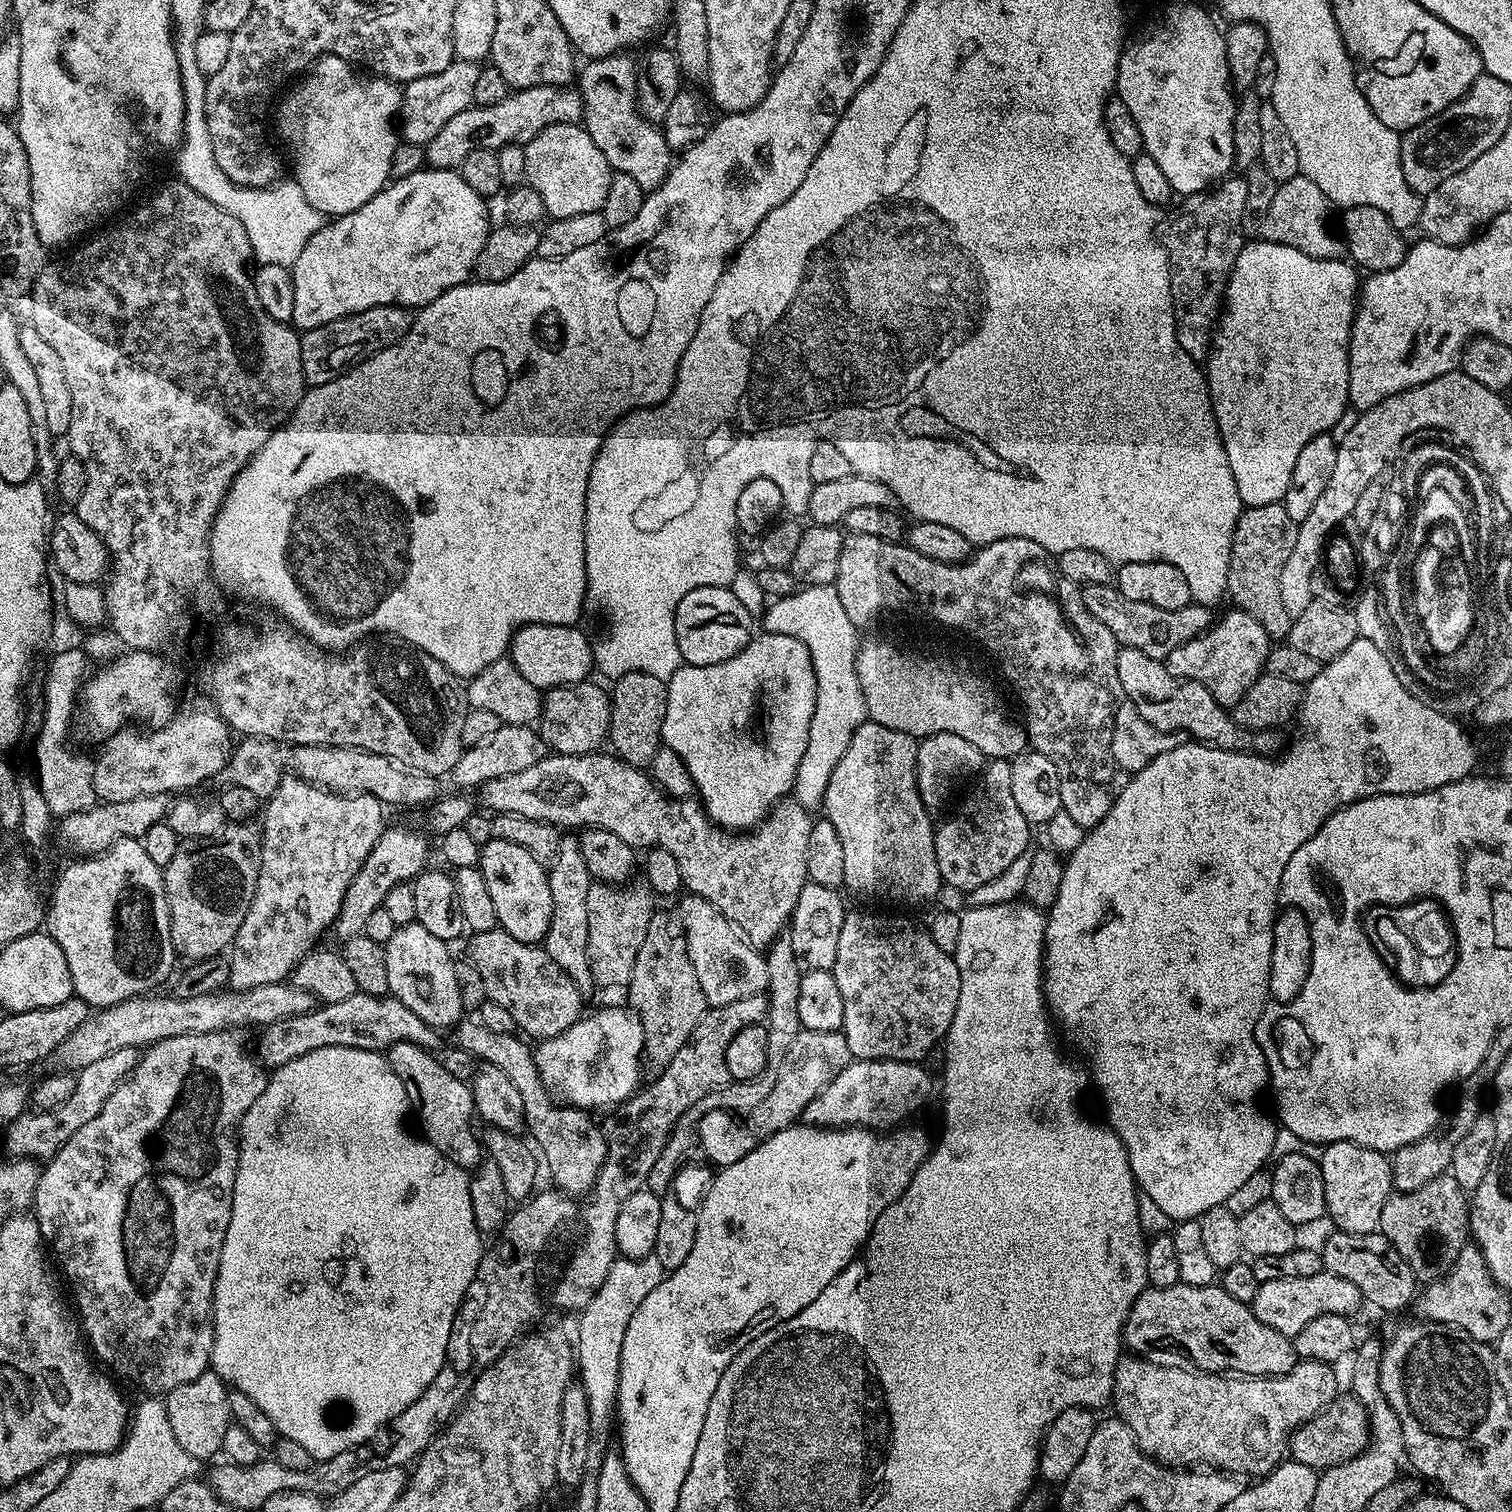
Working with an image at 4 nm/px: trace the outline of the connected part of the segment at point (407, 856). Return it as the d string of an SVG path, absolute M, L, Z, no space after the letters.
M385 827L378 842L374 842L374 850L370 850L366 862L362 862L362 870L358 870L358 874L354 876L354 882L350 882L346 890L346 898L342 902L334 925L334 932L340 935L341 941L363 933L366 918L370 918L374 910L384 907L386 894L390 894L394 886L409 883L425 871L427 864L424 863L428 860L427 838L429 837L423 831L421 832L415 832L412 828Z

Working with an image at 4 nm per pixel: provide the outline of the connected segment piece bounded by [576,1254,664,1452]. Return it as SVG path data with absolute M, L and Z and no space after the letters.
M655 1255L639 1260L617 1257L607 1272L606 1280L597 1290L594 1298L581 1309L578 1319L578 1338L576 1337L576 1366L584 1396L590 1410L590 1443L593 1452L607 1451L610 1432L614 1430L615 1401L618 1378L620 1377L622 1341L626 1326L643 1298L654 1290L664 1271Z

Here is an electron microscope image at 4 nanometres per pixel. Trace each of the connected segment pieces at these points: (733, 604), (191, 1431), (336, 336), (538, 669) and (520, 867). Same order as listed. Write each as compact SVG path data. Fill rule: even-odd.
M702 586L690 590L690 594L678 602L672 616L681 661L694 666L714 666L734 658L734 654L741 652L753 639L752 624L754 617L738 602L729 587Z
M211 1370L198 1374L194 1382L186 1382L167 1393L170 1430L174 1430L178 1446L182 1446L182 1450L186 1450L186 1454L190 1454L195 1460L207 1462L212 1455L220 1452L222 1438L226 1438L226 1430L233 1423L228 1394L229 1389L224 1381Z
M387 304L362 310L353 316L343 316L317 328L307 329L300 338L305 385L315 386L330 382L343 372L349 372L362 361L370 359L376 352L394 346L402 338L406 338L413 319L413 313L409 309Z
M523 624L512 636L510 658L518 671L541 690L583 684L594 668L594 644L580 626L570 624Z
M492 840L481 847L478 867L482 878L486 878L494 910L498 910L497 925L518 938L518 942L539 945L548 933L552 913L550 882L545 865L534 862L532 855L526 854L522 846L514 846L514 842Z

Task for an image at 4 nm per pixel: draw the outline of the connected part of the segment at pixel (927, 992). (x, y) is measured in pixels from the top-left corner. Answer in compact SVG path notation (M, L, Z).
M845 911L842 922L842 934L838 934L838 954L834 958L834 966L830 970L834 974L834 982L838 982L838 991L842 994L842 1022L846 1046L850 1046L850 1054L858 1060L911 1060L923 1061L923 1056L932 1047L943 1041L950 1030L950 1022L954 1022L954 1014L958 1010L958 998L962 990L960 967L956 964L953 953L940 949L927 927L915 924L904 916L871 916L868 912Z

